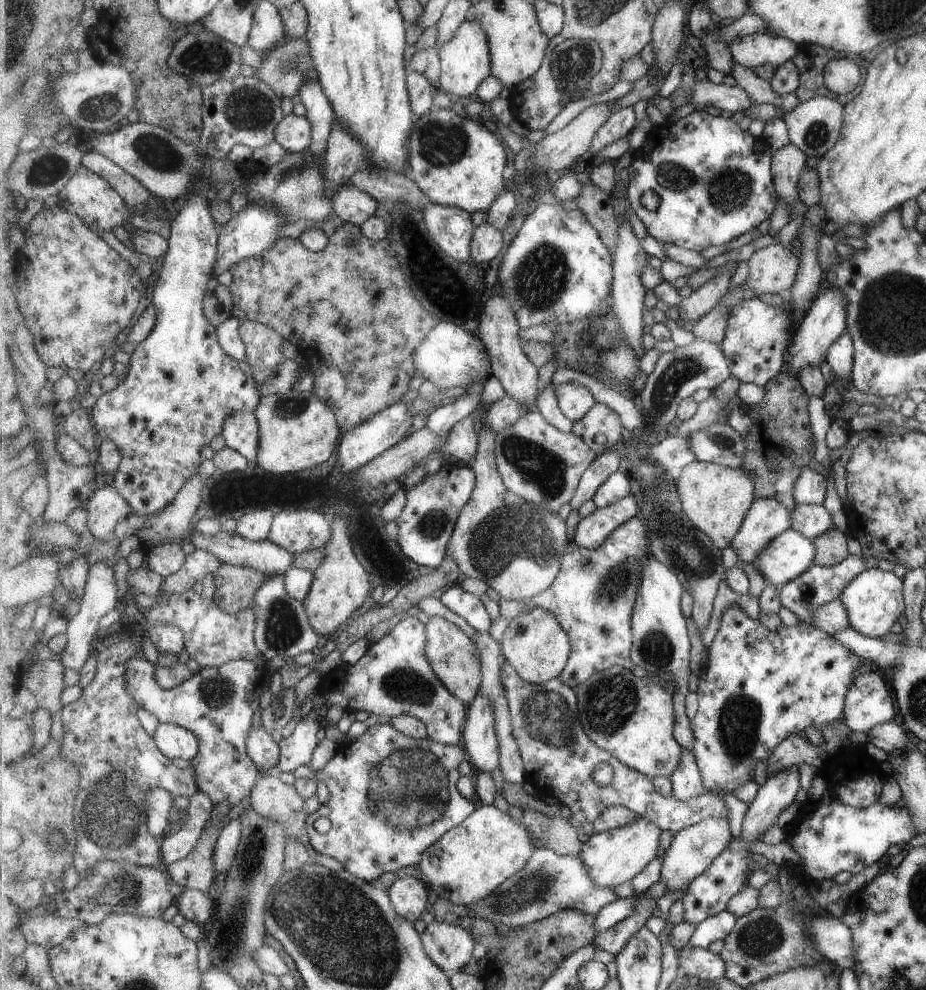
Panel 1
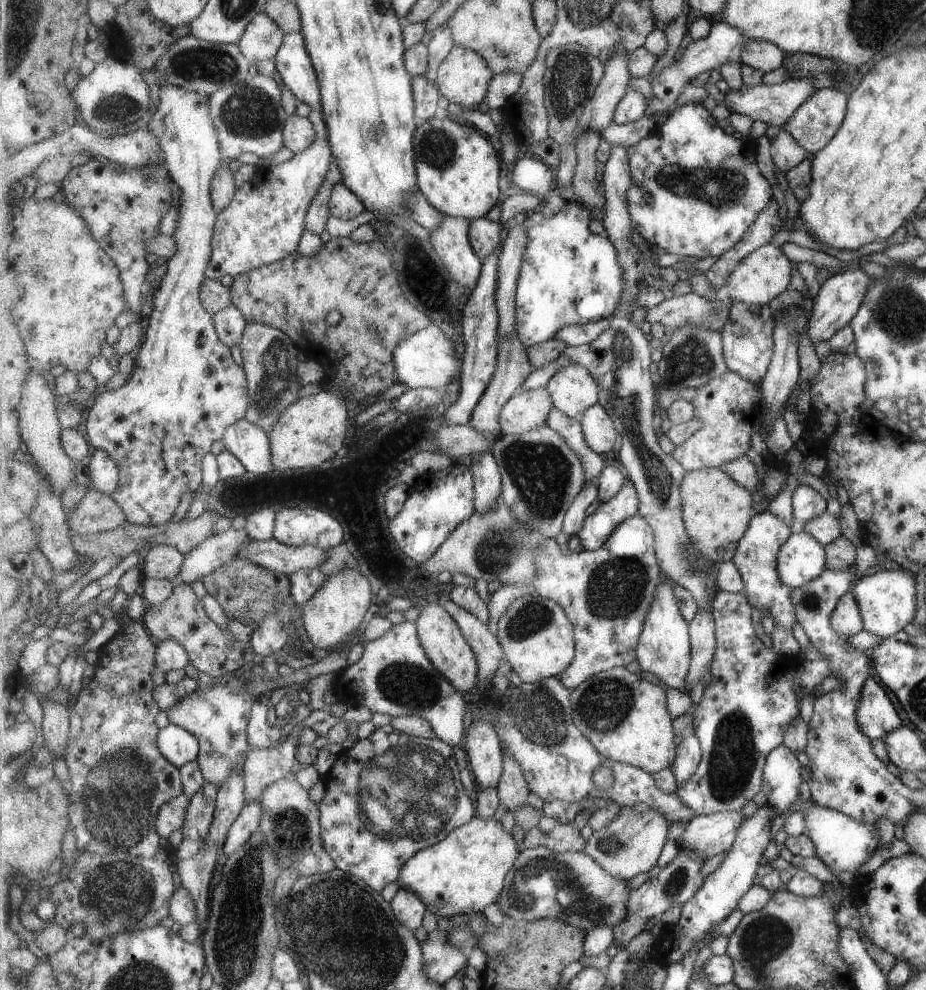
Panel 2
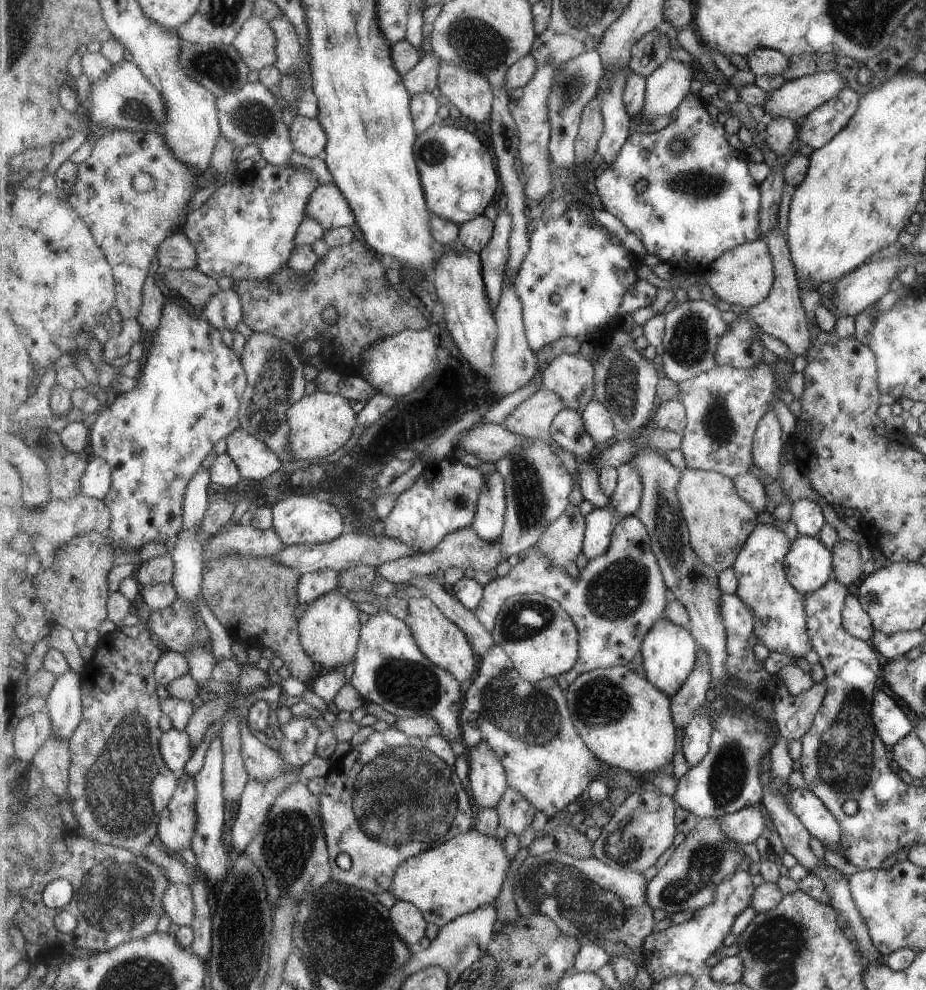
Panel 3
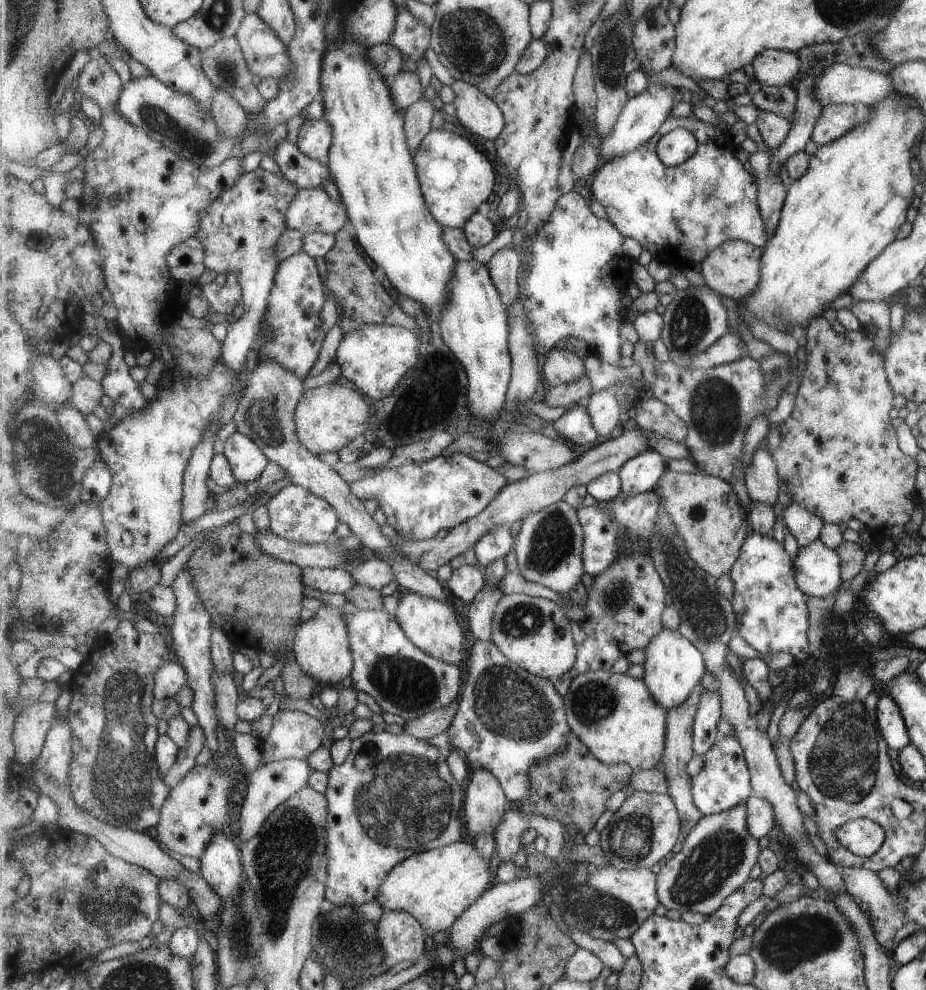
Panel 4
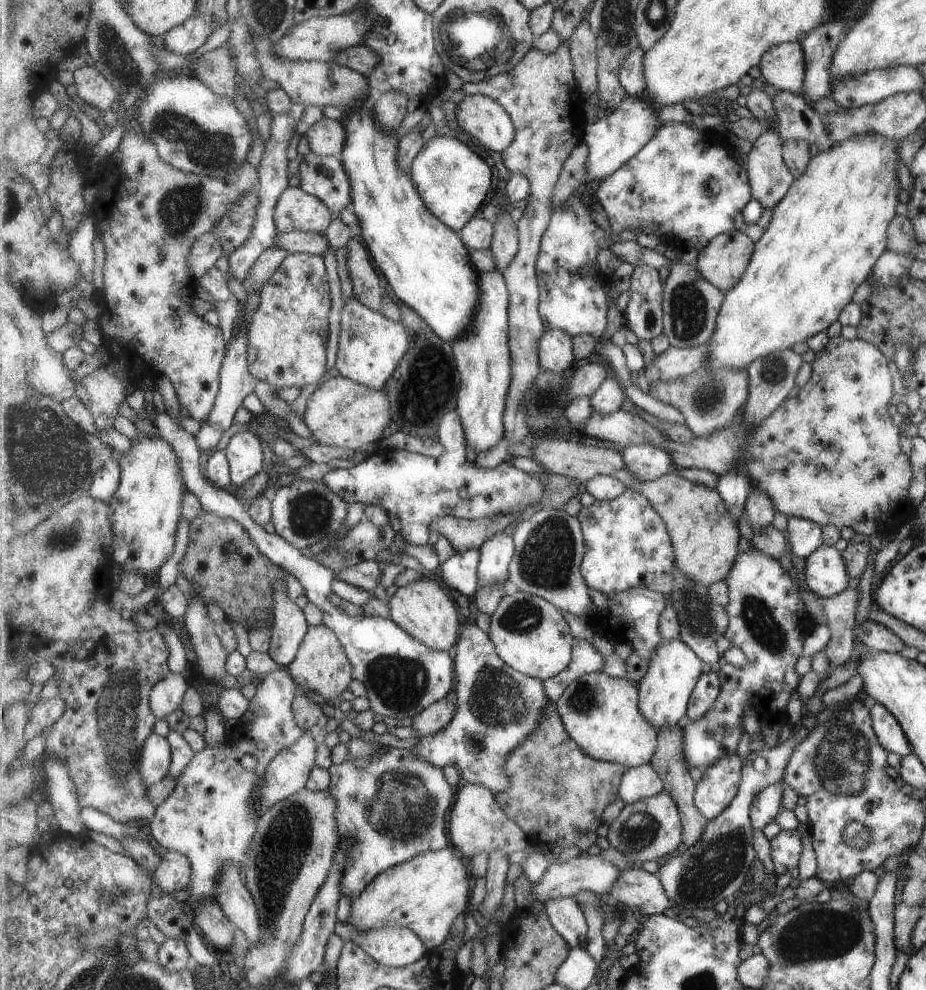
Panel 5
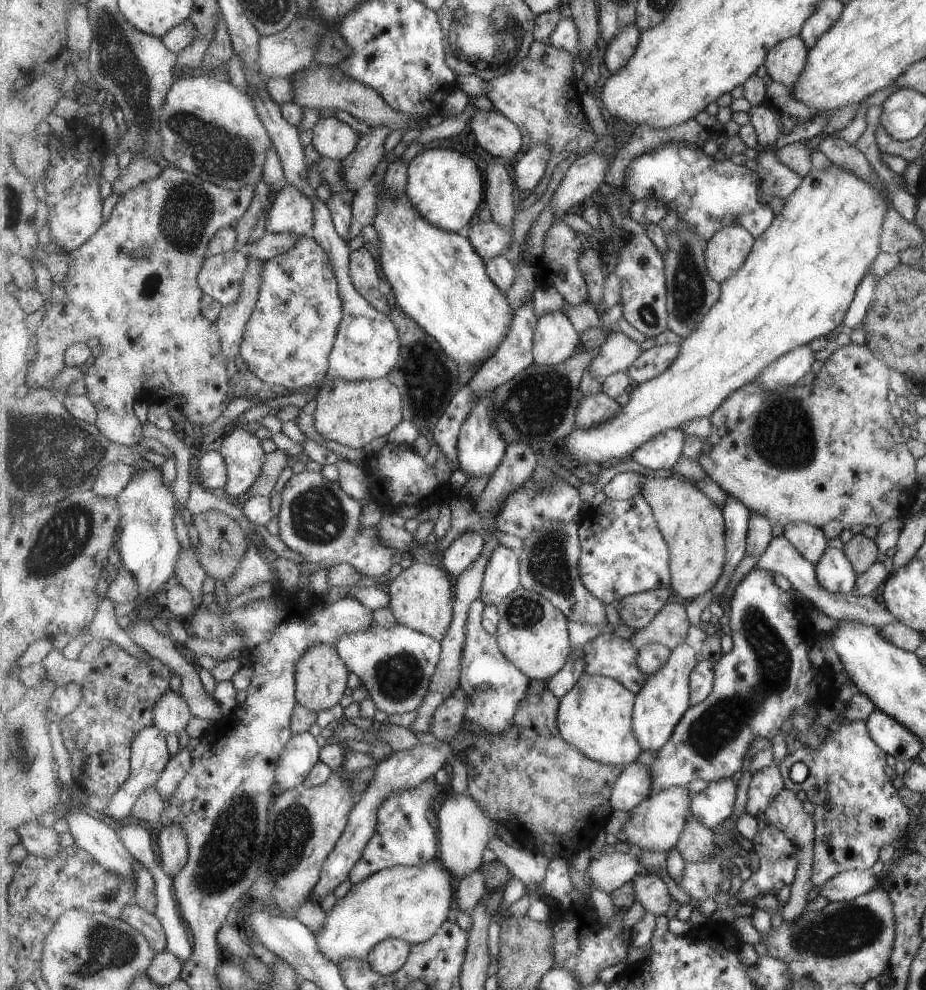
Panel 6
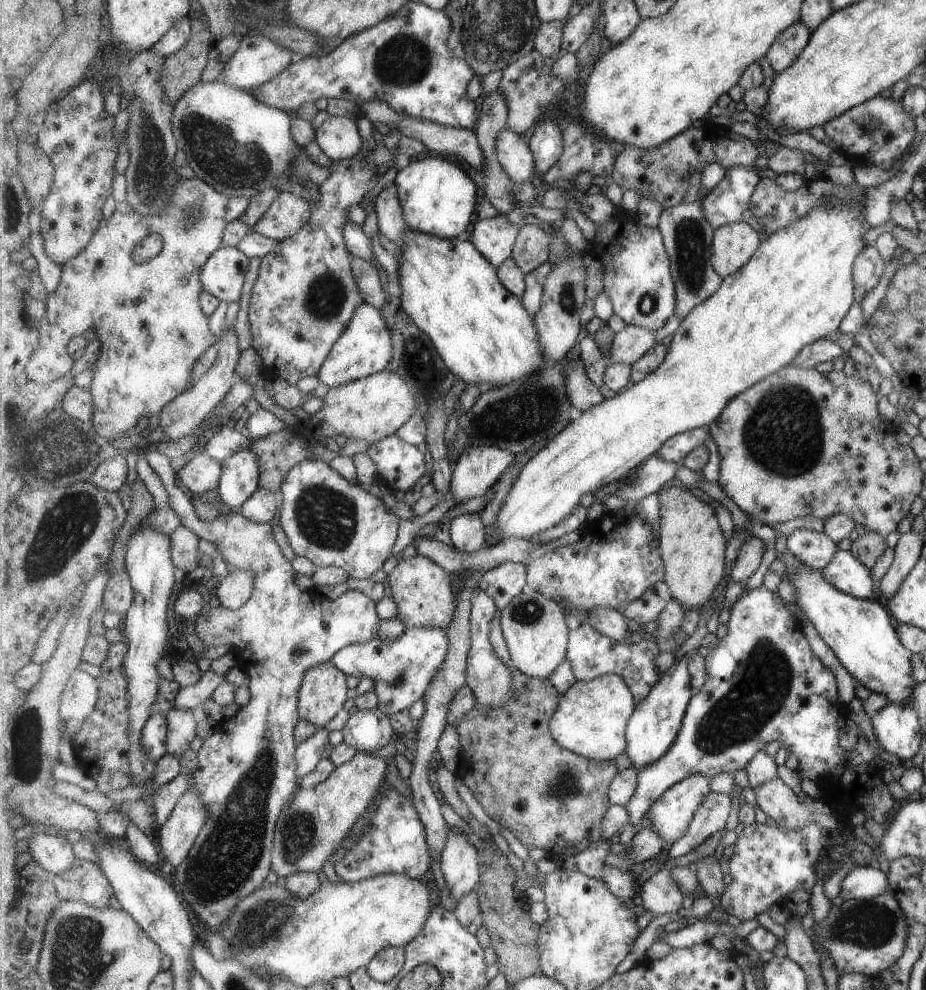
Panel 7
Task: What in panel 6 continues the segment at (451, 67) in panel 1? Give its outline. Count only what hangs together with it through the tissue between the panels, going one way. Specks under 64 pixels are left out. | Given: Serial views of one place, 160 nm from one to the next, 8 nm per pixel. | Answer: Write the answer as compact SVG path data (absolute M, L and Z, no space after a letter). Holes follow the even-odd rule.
M476 109L469 123L483 154L506 158L509 162L519 158L523 136L520 127L505 114L496 109L493 112Z

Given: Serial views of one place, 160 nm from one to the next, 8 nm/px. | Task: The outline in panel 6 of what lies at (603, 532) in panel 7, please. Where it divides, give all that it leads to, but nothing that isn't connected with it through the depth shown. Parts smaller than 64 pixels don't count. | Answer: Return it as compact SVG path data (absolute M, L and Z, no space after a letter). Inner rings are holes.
M642 494L630 500L615 501L605 499L602 505L595 508L586 506L581 518L580 528L581 559L579 571L585 587L605 605L621 602L623 599L659 588L672 589L670 570L670 550L667 540L657 525L651 504ZM599 634L583 646L585 673L615 678L637 695L649 680L649 675L637 668L637 652L637 646L625 636Z

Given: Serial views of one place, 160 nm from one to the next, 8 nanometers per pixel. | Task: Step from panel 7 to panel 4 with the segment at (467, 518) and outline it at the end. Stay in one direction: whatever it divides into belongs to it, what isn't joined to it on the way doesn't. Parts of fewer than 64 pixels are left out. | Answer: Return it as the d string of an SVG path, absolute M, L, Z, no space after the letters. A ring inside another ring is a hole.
M462 566L453 570L451 578L447 581L447 585L455 596L463 602L471 604L484 589L486 578L479 568Z

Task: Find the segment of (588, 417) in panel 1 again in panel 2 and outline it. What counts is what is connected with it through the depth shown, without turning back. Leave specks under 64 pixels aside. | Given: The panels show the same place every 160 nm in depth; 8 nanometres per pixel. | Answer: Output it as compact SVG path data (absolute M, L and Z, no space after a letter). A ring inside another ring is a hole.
M601 403L588 408L581 421L586 441L595 452L604 455L615 448L620 432L612 415Z

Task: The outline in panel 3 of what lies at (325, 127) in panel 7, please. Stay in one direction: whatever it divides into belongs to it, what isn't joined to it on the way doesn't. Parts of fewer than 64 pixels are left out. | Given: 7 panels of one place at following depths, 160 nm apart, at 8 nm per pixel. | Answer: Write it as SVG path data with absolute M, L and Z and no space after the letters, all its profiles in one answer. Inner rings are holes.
M297 114L290 126L295 150L309 157L322 157L328 144L328 134L318 118Z

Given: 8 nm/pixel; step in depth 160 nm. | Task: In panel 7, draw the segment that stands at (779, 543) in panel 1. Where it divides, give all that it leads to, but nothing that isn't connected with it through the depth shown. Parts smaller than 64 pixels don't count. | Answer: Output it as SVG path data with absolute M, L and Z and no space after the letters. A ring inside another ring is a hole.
M837 549L821 572L825 580L838 591L860 599L876 597L877 591L870 569L849 551Z

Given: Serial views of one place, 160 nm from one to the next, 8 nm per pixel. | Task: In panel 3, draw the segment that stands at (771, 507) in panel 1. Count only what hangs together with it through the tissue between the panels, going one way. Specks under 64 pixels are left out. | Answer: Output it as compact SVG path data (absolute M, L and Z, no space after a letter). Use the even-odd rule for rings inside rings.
M773 521L769 524L758 524L757 528L752 532L752 536L748 538L748 541L744 544L744 549L738 554L737 560L733 568L735 569L737 578L739 579L740 585L738 588L737 594L742 598L743 601L747 603L747 606L750 606L753 609L755 615L755 626L754 634L757 636L757 640L760 638L765 646L769 648L771 654L785 654L791 658L796 656L805 656L805 653L809 650L812 650L812 644L809 640L809 635L807 632L806 618L804 617L804 594L801 594L801 591L798 591L793 583L789 580L788 570L784 563L784 558L790 553L792 549L792 540L787 536L785 531L782 531L779 526L777 526Z

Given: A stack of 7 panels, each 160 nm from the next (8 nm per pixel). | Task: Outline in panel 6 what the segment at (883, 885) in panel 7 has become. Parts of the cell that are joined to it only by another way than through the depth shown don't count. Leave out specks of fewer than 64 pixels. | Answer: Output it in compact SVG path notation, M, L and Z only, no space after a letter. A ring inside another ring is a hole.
M871 869L847 870L829 878L819 887L819 895L831 902L849 901L879 884L879 876L873 875Z

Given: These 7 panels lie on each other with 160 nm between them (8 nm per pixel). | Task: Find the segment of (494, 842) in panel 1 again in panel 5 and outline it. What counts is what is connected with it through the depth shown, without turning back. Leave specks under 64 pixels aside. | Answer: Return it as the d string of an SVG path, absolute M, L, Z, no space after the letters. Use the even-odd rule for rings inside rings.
M450 844L445 850L421 853L379 873L356 899L351 900L351 914L345 923L367 930L395 920L417 933L430 951L448 939L453 922L470 906L469 896L469 870L459 850Z

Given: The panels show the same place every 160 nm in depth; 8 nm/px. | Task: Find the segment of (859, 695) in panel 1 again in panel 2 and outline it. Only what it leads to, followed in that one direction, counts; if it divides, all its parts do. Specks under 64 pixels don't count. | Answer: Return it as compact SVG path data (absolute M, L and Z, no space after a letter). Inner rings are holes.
M871 677L864 682L860 692L856 718L860 733L870 740L883 738L892 730L899 729L901 724L885 690Z

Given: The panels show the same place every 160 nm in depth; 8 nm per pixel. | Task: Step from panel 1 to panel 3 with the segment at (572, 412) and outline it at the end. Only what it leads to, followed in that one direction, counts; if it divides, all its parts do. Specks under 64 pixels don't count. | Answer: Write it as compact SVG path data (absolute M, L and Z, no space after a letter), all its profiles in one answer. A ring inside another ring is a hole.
M563 353L554 358L539 378L542 386L556 392L563 400L567 409L583 412L586 406L596 398L596 370L590 360L581 355Z

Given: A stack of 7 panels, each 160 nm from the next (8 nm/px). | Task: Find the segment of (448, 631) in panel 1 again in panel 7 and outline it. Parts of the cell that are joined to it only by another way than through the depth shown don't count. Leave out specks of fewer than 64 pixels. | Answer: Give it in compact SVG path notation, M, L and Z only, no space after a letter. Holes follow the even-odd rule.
M423 555L399 557L399 563L388 576L392 597L398 604L398 617L409 627L446 629L452 624L457 608L453 576L433 559Z

